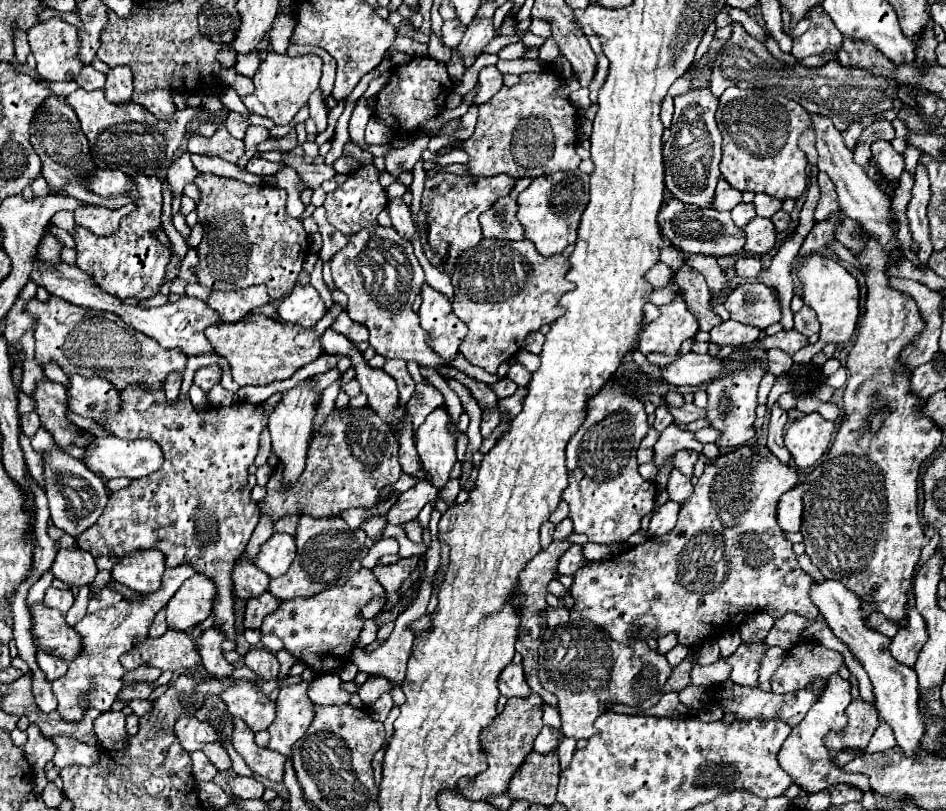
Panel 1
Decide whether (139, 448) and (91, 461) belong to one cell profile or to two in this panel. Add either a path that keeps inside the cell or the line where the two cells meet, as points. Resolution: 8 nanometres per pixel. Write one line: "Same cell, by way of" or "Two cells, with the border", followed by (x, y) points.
Same cell, by way of (113, 450)

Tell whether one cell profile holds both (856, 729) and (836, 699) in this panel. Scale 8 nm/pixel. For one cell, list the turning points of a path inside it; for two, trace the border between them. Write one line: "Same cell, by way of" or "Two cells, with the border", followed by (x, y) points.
Two cells, with the border (833, 753), (831, 749), (826, 747), (825, 738), (828, 736), (828, 733), (839, 733), (848, 724), (846, 712), (848, 705), (853, 700)

